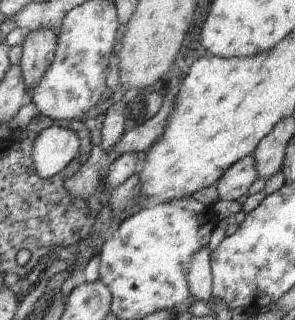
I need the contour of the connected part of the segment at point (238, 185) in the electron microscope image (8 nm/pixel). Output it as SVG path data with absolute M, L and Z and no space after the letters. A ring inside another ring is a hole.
M252 154L239 159L220 175L220 179L214 183L218 199L232 201L246 195L250 184L257 179L254 158Z

